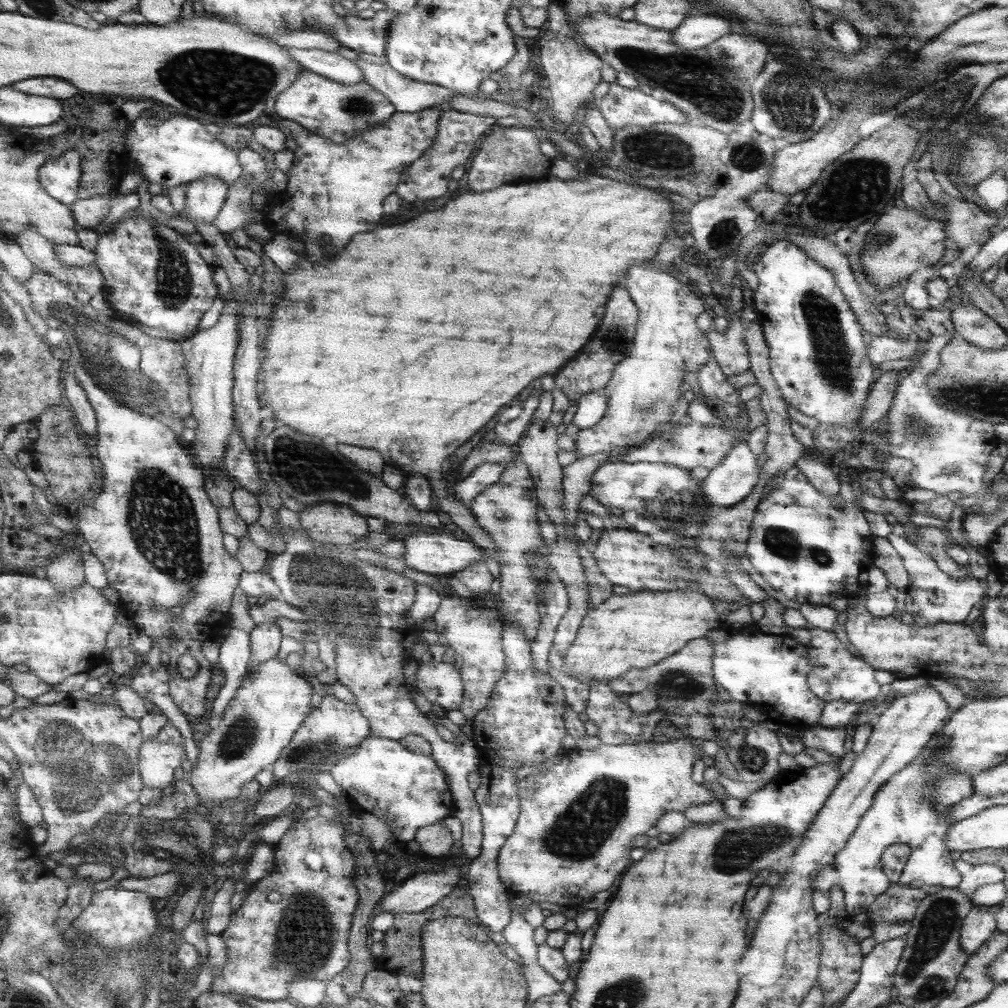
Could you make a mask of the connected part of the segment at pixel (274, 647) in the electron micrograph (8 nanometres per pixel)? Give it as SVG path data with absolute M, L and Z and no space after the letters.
M266 623L255 626L250 634L251 638L251 663L249 671L255 670L259 664L276 658L283 640L281 627L276 623Z

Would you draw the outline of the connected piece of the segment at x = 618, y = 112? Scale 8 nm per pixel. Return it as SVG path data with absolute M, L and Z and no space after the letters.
M609 83L607 93L600 99L599 112L611 131L625 126L647 128L651 124L683 124L684 114L665 99L657 100L639 89L628 89Z

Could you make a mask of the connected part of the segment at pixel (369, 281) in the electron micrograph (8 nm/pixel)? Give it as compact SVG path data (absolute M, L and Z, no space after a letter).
M553 175L547 176L543 182L537 184L519 184L519 186L501 186L499 190L489 190L483 194L463 194L451 200L443 210L427 212L415 220L417 224L399 224L389 228L379 228L377 234L357 234L347 250L337 254L335 258L309 264L305 253L301 254L297 268L287 276L289 290L285 290L283 298L275 300L271 326L267 344L263 350L263 392L261 402L263 408L273 408L275 418L301 434L311 434L315 438L329 438L335 436L339 442L351 446L363 446L379 450L383 456L393 458L391 464L399 470L411 474L420 473L429 480L434 489L436 507L441 507L449 514L453 523L463 530L475 546L481 547L486 556L499 559L499 554L493 548L491 538L483 532L477 522L470 506L455 498L455 490L450 490L443 476L443 462L453 454L459 446L467 448L468 440L475 436L475 432L493 418L493 414L505 406L511 398L517 396L531 380L553 374L559 366L564 366L569 360L574 359L579 350L589 341L591 332L595 330L597 322L603 316L605 296L617 282L617 274L625 272L629 264L643 262L653 258L657 246L669 234L674 237L675 228L671 226L671 208L669 204L651 188L633 186L613 182L601 176L587 176L583 180L555 180Z

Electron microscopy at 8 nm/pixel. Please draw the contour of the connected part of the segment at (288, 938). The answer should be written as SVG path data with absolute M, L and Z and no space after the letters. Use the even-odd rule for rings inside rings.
M316 816L309 820L301 819L297 821L292 828L286 832L283 839L273 845L276 855L276 870L270 876L263 878L260 882L250 886L249 892L243 900L241 906L233 913L229 926L222 932L223 940L227 948L227 956L229 956L228 962L225 963L225 967L221 967L221 973L219 976L213 978L213 983L209 990L213 992L219 992L221 994L233 994L235 997L237 994L240 996L253 996L257 1000L267 1000L271 1002L273 1000L285 1000L290 996L291 983L293 981L303 980L305 978L319 979L331 981L336 980L339 974L345 972L347 965L350 965L350 942L351 926L354 924L354 914L358 910L358 904L360 901L360 895L358 894L358 888L354 884L354 875L357 874L358 863L354 860L354 855L350 852L349 847L346 846L346 826L339 823L337 820L324 818L323 816ZM271 892L277 892L281 898L277 902L270 902L267 900L267 896Z

